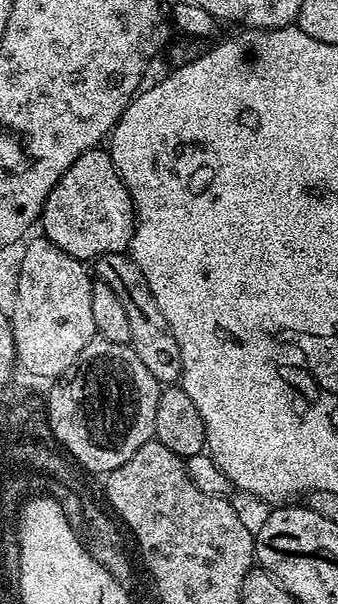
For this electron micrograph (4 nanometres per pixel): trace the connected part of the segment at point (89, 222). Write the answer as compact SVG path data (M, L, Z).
M92 149L73 161L73 165L61 177L61 181L53 185L49 197L43 202L42 223L42 234L46 239L57 245L57 249L65 249L65 253L75 259L95 261L101 255L122 255L130 248L135 232L135 202L106 150Z

